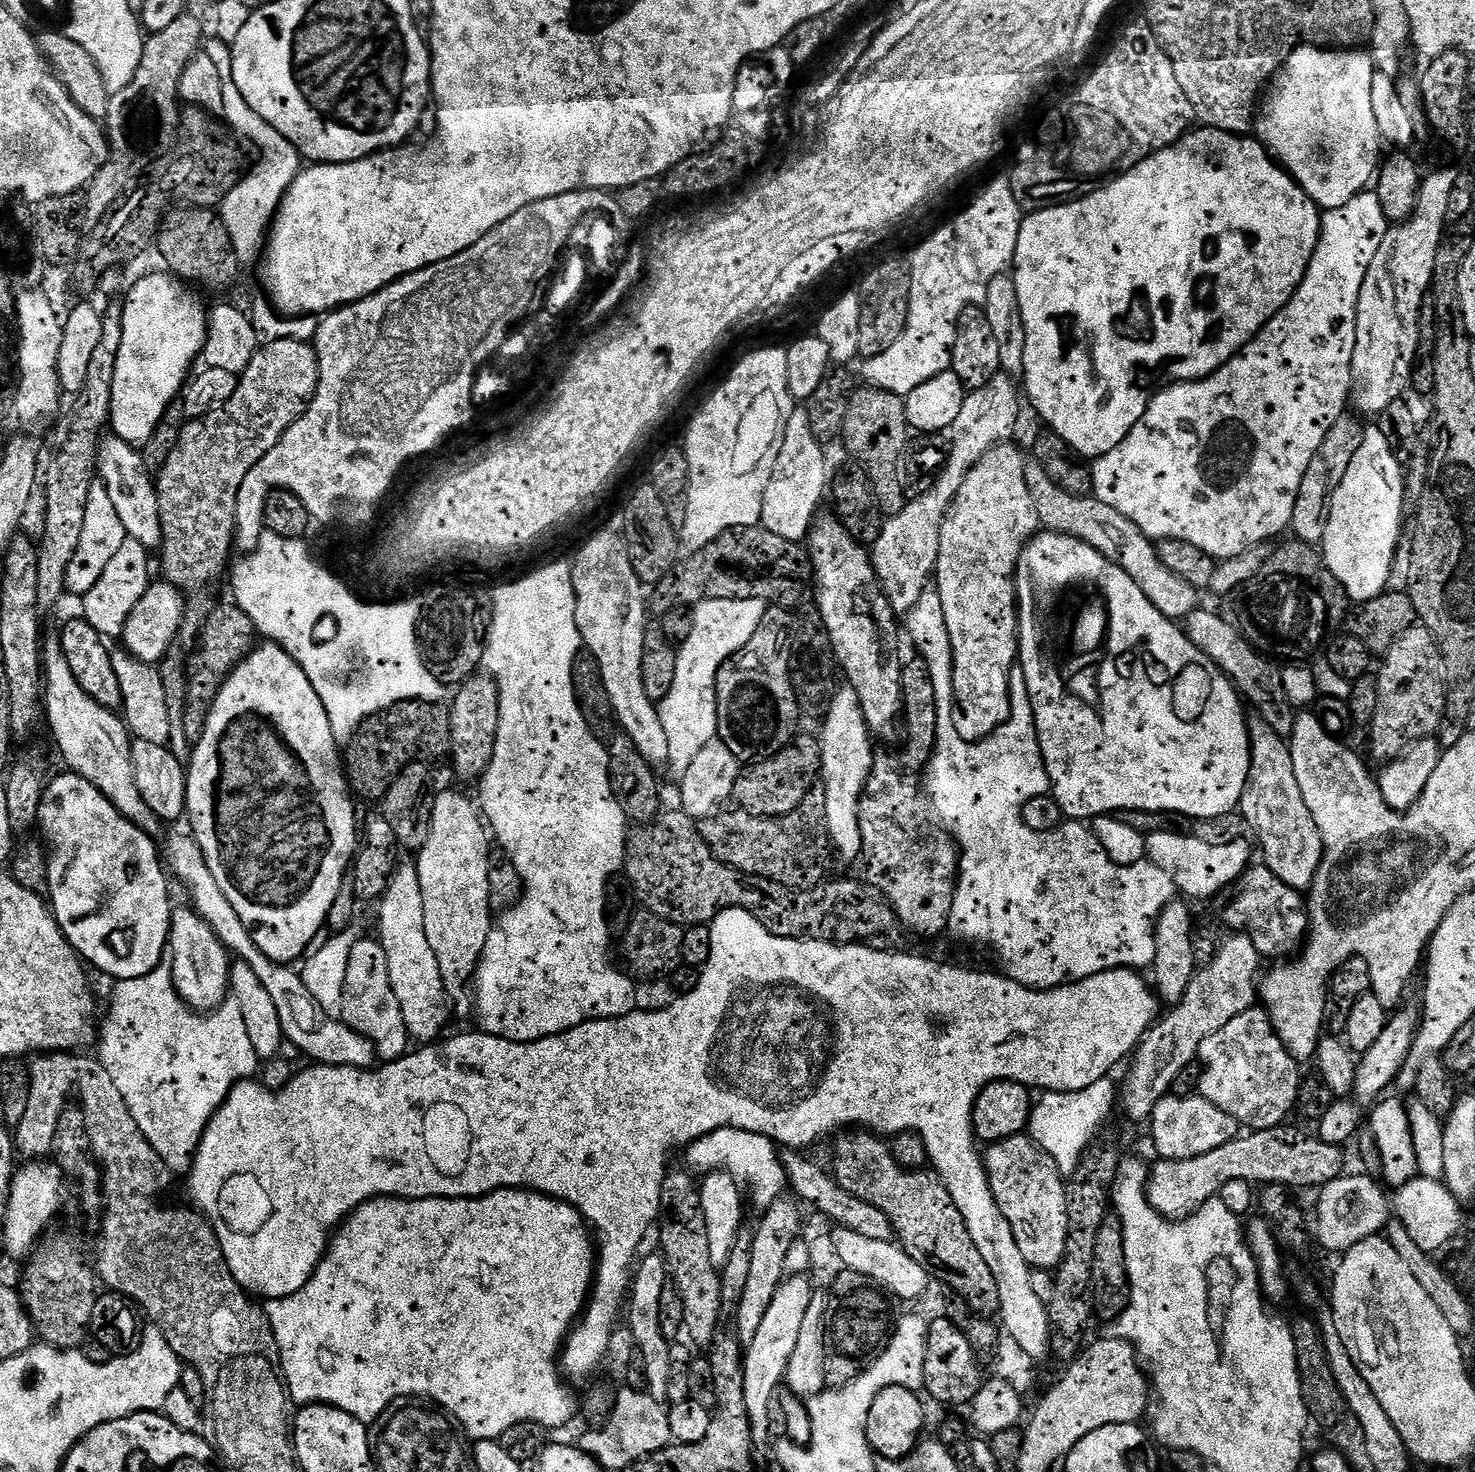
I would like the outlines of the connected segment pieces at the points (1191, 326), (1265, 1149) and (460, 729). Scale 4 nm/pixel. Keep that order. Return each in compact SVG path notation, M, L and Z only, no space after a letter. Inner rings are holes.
M1231 132L1207 133L1197 140L1185 138L1160 152L1147 156L1136 168L1109 179L1088 196L1040 206L1023 217L1020 222L1014 279L1018 290L1020 317L1026 330L1023 391L1032 408L1081 457L1095 458L1114 450L1130 430L1146 414L1148 404L1156 393L1171 384L1186 384L1213 376L1230 358L1251 342L1290 302L1290 298L1304 281L1320 237L1321 213L1308 199L1300 185L1271 155L1262 151L1252 138L1241 138Z
M1288 1127L1267 1128L1261 1132L1252 1130L1237 1135L1235 1140L1226 1142L1226 1146L1218 1146L1218 1150L1210 1150L1210 1154L1198 1158L1157 1159L1156 1165L1153 1168L1151 1165L1148 1172L1148 1205L1166 1220L1184 1220L1193 1216L1207 1200L1217 1199L1226 1182L1244 1180L1253 1186L1282 1184L1292 1190L1319 1190L1342 1175L1344 1156L1337 1145L1322 1142L1319 1135L1307 1136Z
M477 674L455 689L456 697L450 703L450 730L452 750L450 761L460 780L476 780L492 767L494 746L500 725L500 691L488 674Z

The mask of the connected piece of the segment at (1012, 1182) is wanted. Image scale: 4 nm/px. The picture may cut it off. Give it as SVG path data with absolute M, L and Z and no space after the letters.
M1028 1134L1000 1140L991 1145L987 1151L983 1153L982 1159L984 1169L988 1171L990 1190L994 1202L998 1204L998 1210L1002 1210L1002 1218L1006 1218L1010 1230L1014 1232L1014 1242L1018 1242L1018 1250L1022 1250L1022 1258L1026 1258L1029 1268L1033 1270L1056 1269L1062 1262L1062 1254L1066 1254L1068 1190L1065 1177L1060 1175L1054 1158L1050 1158L1050 1154L1043 1152Z

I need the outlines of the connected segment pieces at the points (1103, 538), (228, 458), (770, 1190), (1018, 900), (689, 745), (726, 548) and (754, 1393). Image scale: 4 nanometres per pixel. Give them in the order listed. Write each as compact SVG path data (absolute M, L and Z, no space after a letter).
M1035 462L1025 463L1026 482L1030 486L1030 494L1034 498L1034 506L1040 515L1041 525L1049 532L1060 532L1063 536L1073 536L1086 546L1094 546L1098 554L1102 554L1114 566L1122 566L1134 582L1154 602L1154 606L1166 618L1177 622L1187 621L1191 612L1197 611L1196 596L1198 589L1182 582L1178 574L1170 571L1162 562L1162 558L1156 553L1156 544L1148 539L1148 536L1134 522L1122 518L1114 506L1106 506L1106 502L1093 498L1091 495L1071 496L1066 494L1050 478L1046 478L1046 470Z
M270 340L261 343L257 347L254 358L250 358L250 366L240 376L238 390L234 390L234 398L230 398L230 402L226 402L226 406L222 406L222 410L214 410L197 420L188 420L181 427L178 444L174 446L174 450L170 450L170 458L166 458L166 462L158 469L158 479L156 480L158 506L160 507L160 517L162 518L162 542L158 549L158 555L160 555L161 562L164 563L163 579L167 583L173 584L175 588L191 594L195 588L202 587L211 576L218 575L227 566L228 555L234 552L238 490L242 490L242 482L246 482L246 474L250 474L250 470L254 466L258 466L258 462L262 462L262 458L266 458L266 454L270 454L270 450L274 450L274 446L282 438L282 434L286 434L286 430L290 430L290 426L294 421L308 409L308 404L316 393L319 377L316 349L311 343L303 340Z
M723 1128L714 1130L687 1145L686 1152L689 1164L687 1167L693 1173L707 1174L721 1170L728 1172L746 1193L750 1204L752 1199L752 1204L757 1210L769 1208L772 1203L785 1195L788 1188L788 1176L784 1173L777 1145L767 1140L765 1136L737 1128Z
M925 590L922 598L906 614L908 620L908 636L912 644L917 648L919 659L926 662L930 670L930 678L934 682L934 694L938 706L938 730L936 731L936 748L928 760L928 767L922 777L925 792L932 801L932 808L936 815L944 821L956 838L958 851L960 853L960 866L958 879L956 881L956 892L952 896L952 909L948 919L948 927L951 935L956 935L960 940L973 940L976 944L985 944L988 948L996 951L1000 959L1003 975L1008 979L1018 982L1027 988L1035 988L1037 992L1047 992L1050 988L1060 988L1064 984L1073 984L1075 980L1085 980L1094 974L1102 974L1111 968L1131 968L1133 970L1151 969L1156 953L1156 920L1171 900L1177 895L1178 889L1166 874L1166 870L1158 870L1152 861L1145 859L1134 866L1118 866L1110 862L1106 850L1098 842L1098 838L1083 823L1068 822L1056 829L1054 832L1035 832L1026 826L1026 822L1020 813L1020 804L1012 804L1012 796L1027 798L1029 796L1049 795L1050 785L1048 782L1048 771L1046 762L1042 758L1042 750L1038 742L1038 730L1034 722L1034 710L1028 697L1028 687L1024 681L1024 673L1014 670L1010 674L1010 710L1012 716L1002 726L998 726L985 740L970 741L963 740L954 719L954 701L952 698L952 647L950 646L950 634L946 630L946 618L942 614L942 598L934 590Z
M711 600L704 602L704 608L700 608L700 616L696 616L696 632L687 632L688 648L684 648L682 654L676 658L676 673L674 674L674 686L670 686L670 694L666 694L664 700L659 701L658 707L662 718L662 730L666 730L666 742L668 743L667 771L673 772L676 778L686 774L690 762L702 751L710 741L717 739L716 735L716 698L714 681L721 675L724 663L735 652L740 652L752 639L758 636L758 622L762 622L766 605L762 600Z
M757 526L735 528L733 532L714 538L714 542L710 542L704 548L714 556L720 576L728 576L734 580L750 582L750 584L784 582L786 588L778 592L778 602L775 607L792 610L805 599L804 587L810 584L813 571L810 553L803 543L778 538L778 534L766 530L763 526Z
M796 1274L785 1279L780 1285L780 1289L774 1294L774 1302L770 1302L770 1310L766 1310L766 1318L762 1318L762 1326L758 1326L758 1334L754 1334L754 1338L743 1353L744 1405L750 1418L752 1438L757 1445L764 1444L768 1440L768 1427L772 1424L774 1401L777 1399L782 1381L787 1377L790 1354L794 1354L798 1333L802 1331L802 1318L810 1306L814 1285L804 1279L808 1278Z

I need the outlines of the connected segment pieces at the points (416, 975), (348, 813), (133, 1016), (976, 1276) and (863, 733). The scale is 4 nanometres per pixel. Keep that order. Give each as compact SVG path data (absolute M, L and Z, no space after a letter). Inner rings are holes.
M401 863L392 873L392 881L379 901L380 907L380 945L386 950L386 962L390 966L390 986L394 986L394 994L398 998L398 1006L402 1006L402 1018L406 1018L406 1030L409 1037L416 1042L436 1042L445 1035L444 1027L448 1019L453 1019L452 1002L442 982L442 970L438 970L438 958L434 958L434 950L430 950L430 941L426 939L424 925L424 907L422 906L422 886L418 878L415 863Z
M271 642L262 644L253 647L251 654L230 673L208 708L204 733L195 741L191 761L186 768L188 774L186 816L187 819L192 819L190 832L204 849L210 874L218 878L218 886L222 886L222 894L226 894L226 898L230 898L230 906L238 910L238 918L254 938L258 950L262 950L266 958L278 964L291 965L296 962L292 960L299 961L313 947L312 939L319 934L320 928L322 932L328 923L330 906L334 906L334 898L338 898L338 890L349 875L350 865L358 851L358 816L356 820L356 808L352 805L354 796L350 791L342 763L342 752L332 733L330 718L326 714L326 706L322 706L322 698L318 698L314 686L310 686L310 678L306 678L306 674L298 666L298 662L290 658L288 651Z
M168 958L161 960L150 974L119 981L115 987L108 1017L105 1020L103 1017L98 1032L98 1059L110 1078L114 1078L114 1086L118 1086L122 1098L126 1098L130 1114L134 1114L134 1122L138 1122L138 1130L146 1134L162 1162L166 1162L173 1174L187 1173L200 1151L206 1126L226 1102L232 1087L257 1075L258 1061L246 1031L246 1022L242 1022L242 1010L238 1010L236 1000L229 998L207 1015L193 1012L176 992L172 961Z
M844 1130L835 1140L830 1172L838 1187L862 1202L878 1206L892 1223L899 1247L925 1268L933 1281L941 1280L941 1285L952 1287L973 1312L983 1317L999 1313L998 1284L990 1274L990 1266L986 1266L954 1198L950 1198L935 1171L904 1171L894 1162L891 1147L867 1130Z
M847 686L841 687L833 695L824 722L824 729L818 732L818 739L822 750L820 780L826 790L828 838L831 847L840 851L842 859L855 861L862 846L860 799L872 769L874 740L869 733L868 723L864 720L858 694L854 694L854 690Z

